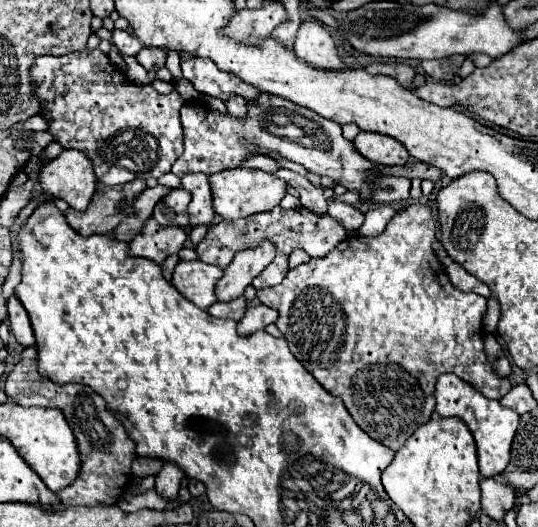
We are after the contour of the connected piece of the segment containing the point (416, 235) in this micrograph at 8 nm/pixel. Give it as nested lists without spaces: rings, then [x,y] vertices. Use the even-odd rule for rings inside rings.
[[[410,204],[404,212],[396,214],[390,220],[390,224],[386,226],[386,230],[380,236],[374,236],[374,238],[366,238],[366,236],[360,236],[360,234],[348,236],[332,252],[328,252],[328,256],[324,256],[324,258],[310,258],[308,262],[292,268],[286,274],[286,278],[282,280],[282,284],[266,288],[266,290],[258,290],[258,300],[262,304],[272,306],[272,308],[276,308],[280,312],[280,318],[278,318],[276,326],[280,328],[280,332],[282,332],[284,340],[288,342],[292,354],[302,362],[302,366],[318,380],[318,384],[326,392],[330,392],[332,396],[340,396],[342,398],[342,402],[344,402],[346,410],[350,412],[350,416],[354,418],[354,422],[370,438],[382,442],[384,446],[388,446],[392,450],[398,450],[404,444],[404,440],[420,424],[424,424],[424,422],[428,422],[432,418],[432,412],[434,412],[434,384],[436,384],[436,378],[440,374],[454,372],[462,380],[466,380],[472,386],[476,386],[484,396],[494,398],[494,400],[500,400],[512,388],[508,378],[504,380],[504,388],[502,388],[502,378],[496,376],[494,368],[490,368],[488,356],[484,352],[484,324],[482,324],[482,318],[484,318],[484,312],[486,312],[486,298],[482,298],[478,294],[472,294],[472,292],[462,292],[456,286],[452,286],[444,266],[440,264],[440,260],[436,258],[436,254],[432,250],[434,242],[436,242],[436,226],[434,226],[434,218],[430,214],[430,208],[422,206],[422,204]]]

